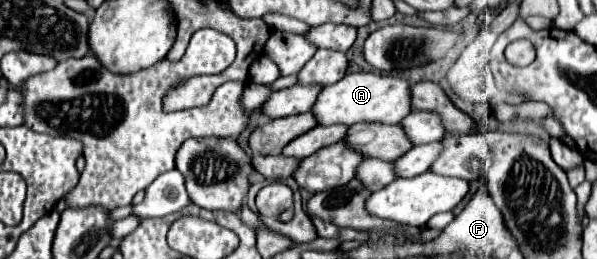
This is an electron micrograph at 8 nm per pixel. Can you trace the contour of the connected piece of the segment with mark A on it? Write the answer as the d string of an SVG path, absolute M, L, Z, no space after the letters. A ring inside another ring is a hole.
M347 73L339 83L323 87L317 103L313 105L313 115L321 125L335 123L361 123L361 121L377 121L377 123L401 123L411 113L411 85L407 79L395 75L379 75L379 73Z

